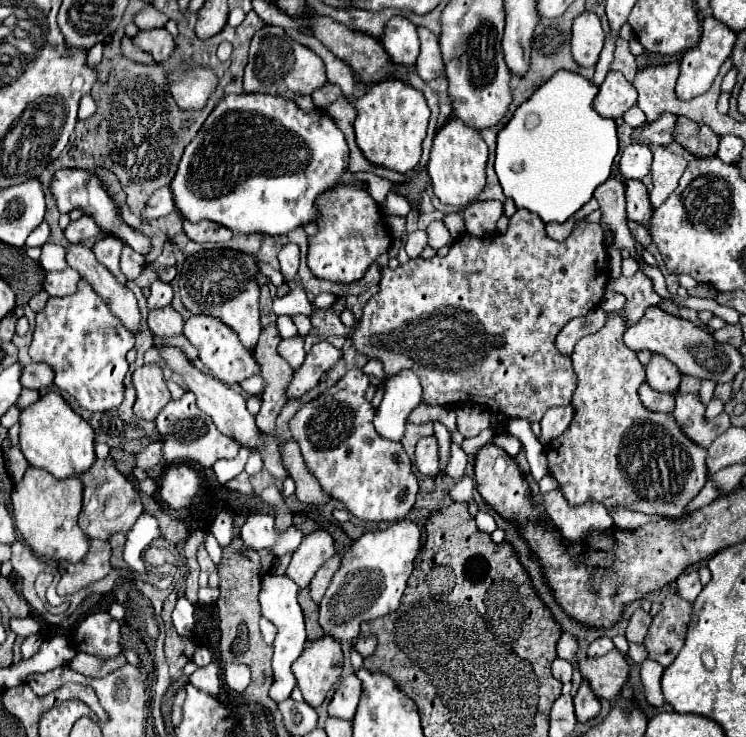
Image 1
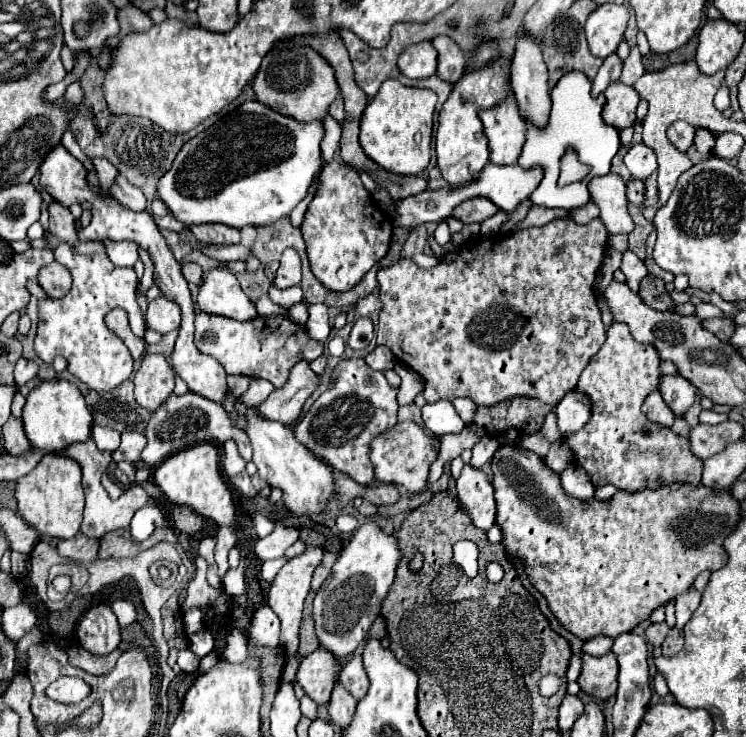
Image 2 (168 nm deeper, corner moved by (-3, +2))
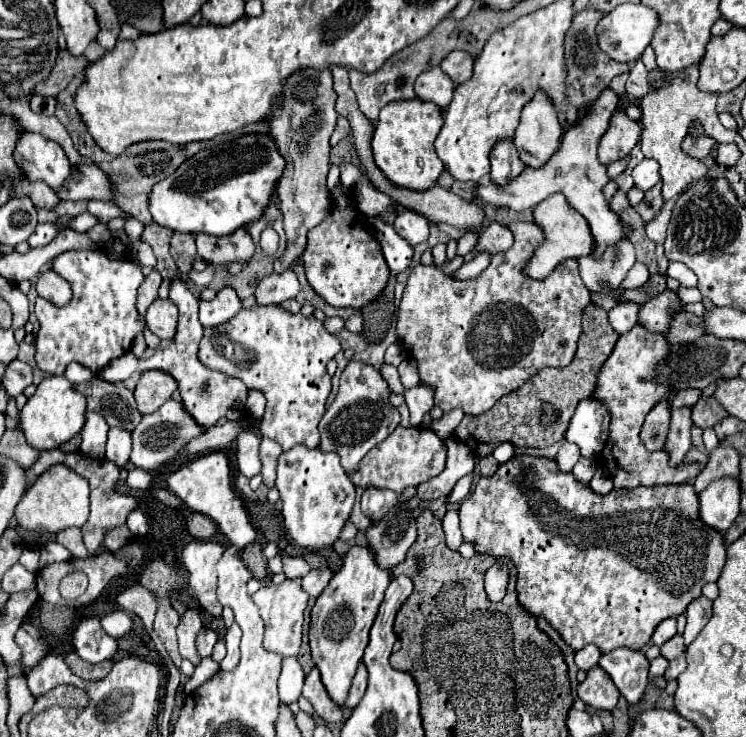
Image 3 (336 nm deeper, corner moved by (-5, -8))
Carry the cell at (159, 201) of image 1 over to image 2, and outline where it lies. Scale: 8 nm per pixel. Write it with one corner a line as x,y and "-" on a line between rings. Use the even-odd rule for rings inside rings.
119,173
119,175
115,177
115,183
109,187
107,193
109,193
115,201
119,201
123,207
129,207
129,209
133,209
133,211
145,211
145,207
147,207
147,199
143,197
143,193
141,193
137,187
133,187
133,185
125,179
123,173

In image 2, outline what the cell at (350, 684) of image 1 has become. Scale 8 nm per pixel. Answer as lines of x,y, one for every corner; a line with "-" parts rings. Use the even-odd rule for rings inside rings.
355,655
355,657
351,657
351,659
345,663
345,667
343,667
341,673
339,673
339,679
341,679
341,683
351,691
351,695
353,695
357,701
359,701
361,697
365,697
367,687
369,687
369,679
367,679
367,673
365,673
361,655

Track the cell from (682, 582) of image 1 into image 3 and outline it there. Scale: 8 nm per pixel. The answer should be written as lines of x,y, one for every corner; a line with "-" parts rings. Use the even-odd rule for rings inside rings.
701,595
693,603
689,603
685,615
687,615
687,625
685,625
683,639
685,639
685,645
689,645
697,637
697,633
707,625
711,617
711,601

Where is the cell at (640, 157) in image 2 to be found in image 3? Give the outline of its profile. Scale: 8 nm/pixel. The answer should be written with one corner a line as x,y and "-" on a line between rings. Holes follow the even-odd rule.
643,159
633,171
631,177
635,181
635,187
639,187
641,191
649,191
653,185
659,183
661,175
659,175
659,163
655,159

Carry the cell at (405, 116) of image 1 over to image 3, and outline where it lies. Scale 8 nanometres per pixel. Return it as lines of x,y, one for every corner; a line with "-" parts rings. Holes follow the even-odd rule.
421,99
387,103
379,113
379,119
375,123
375,133
371,139
371,151
377,167
391,183
399,187
415,191
425,191
433,187
437,177
445,169
443,161
437,157
433,147
433,141
437,139
441,127
443,119
435,103
427,103

